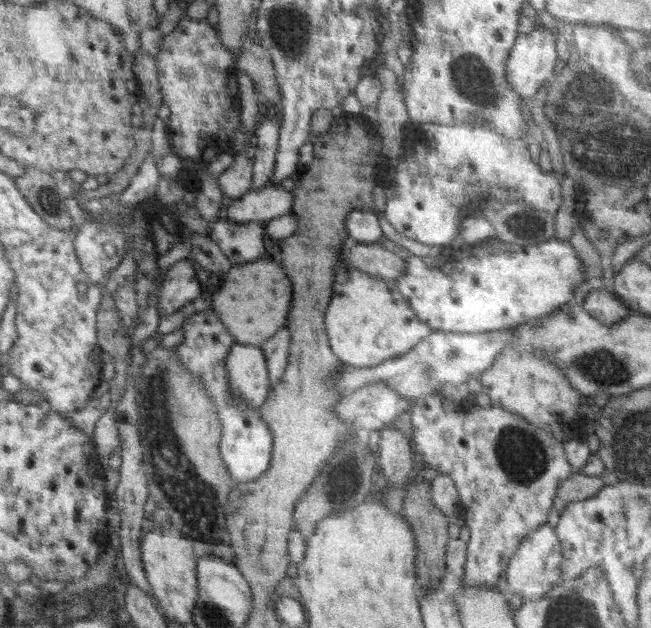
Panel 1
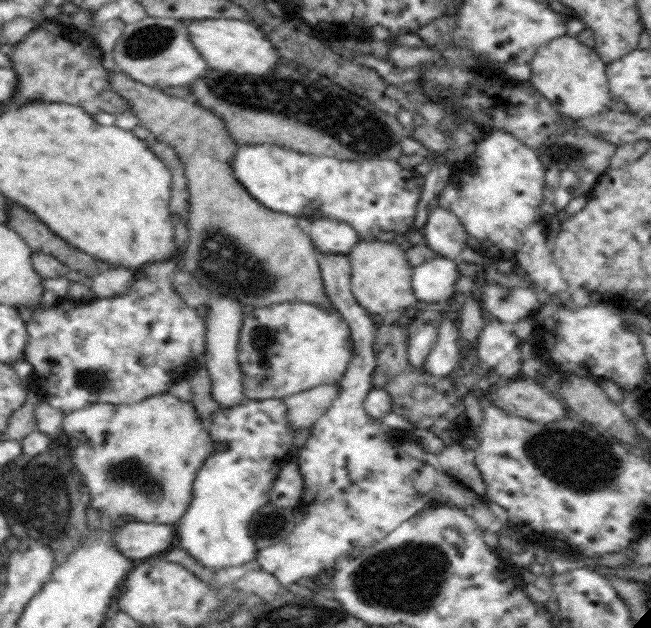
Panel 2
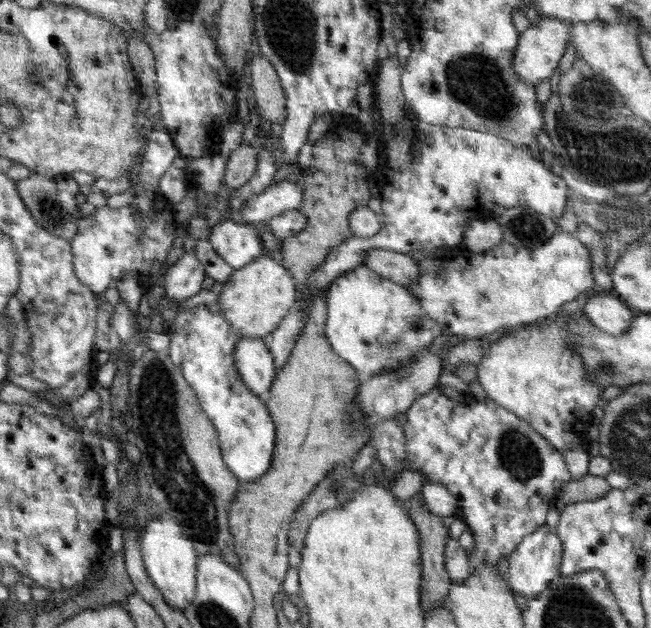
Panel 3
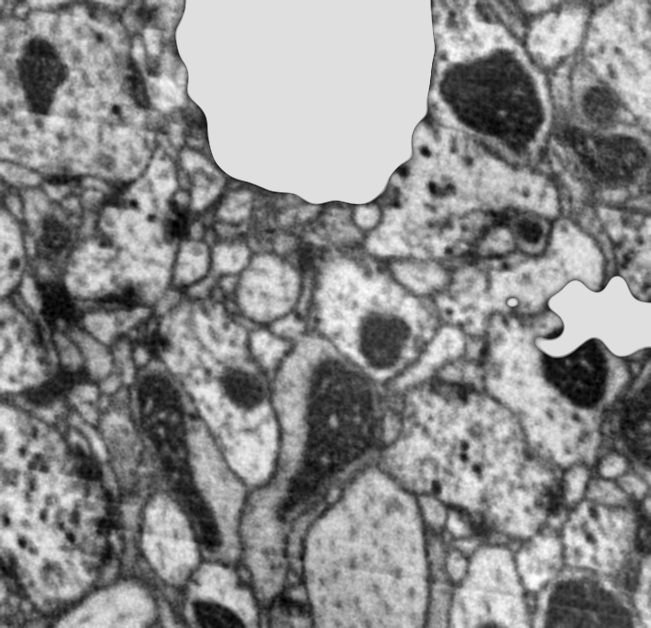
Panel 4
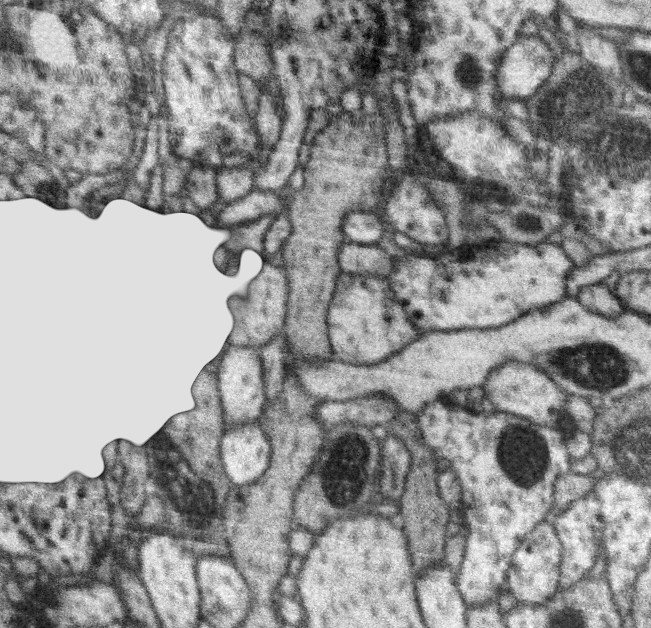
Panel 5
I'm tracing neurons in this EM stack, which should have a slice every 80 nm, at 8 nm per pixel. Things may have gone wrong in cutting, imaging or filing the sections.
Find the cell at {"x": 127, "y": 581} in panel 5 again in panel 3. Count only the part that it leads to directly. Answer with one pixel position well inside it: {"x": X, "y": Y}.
{"x": 151, "y": 627}

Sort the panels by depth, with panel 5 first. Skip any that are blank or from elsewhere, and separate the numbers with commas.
5, 1, 3, 2, 4

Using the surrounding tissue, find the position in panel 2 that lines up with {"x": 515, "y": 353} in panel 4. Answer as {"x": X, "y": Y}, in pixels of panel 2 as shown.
{"x": 179, "y": 441}

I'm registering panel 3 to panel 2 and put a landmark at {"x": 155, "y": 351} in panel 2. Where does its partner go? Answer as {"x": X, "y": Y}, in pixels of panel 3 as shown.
{"x": 459, "y": 427}

